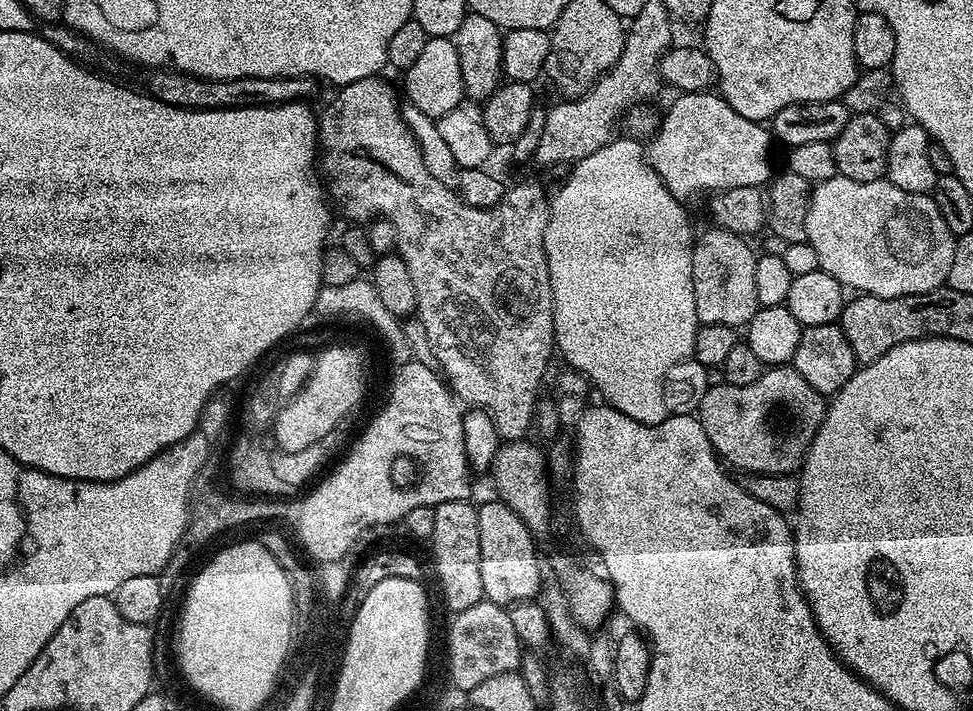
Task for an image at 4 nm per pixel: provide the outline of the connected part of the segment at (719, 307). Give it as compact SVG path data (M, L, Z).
M709 227L709 232L699 233L692 246L692 281L694 306L700 324L721 324L739 329L747 325L757 310L754 294L754 266L757 253L745 237L727 232L724 228Z

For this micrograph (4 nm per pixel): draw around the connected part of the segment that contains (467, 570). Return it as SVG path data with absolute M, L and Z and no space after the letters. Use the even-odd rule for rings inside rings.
M468 500L437 504L435 510L434 530L430 537L432 560L436 563L436 576L440 579L440 588L444 591L444 600L448 603L450 613L457 614L485 599L478 546L480 513L477 505L472 505Z

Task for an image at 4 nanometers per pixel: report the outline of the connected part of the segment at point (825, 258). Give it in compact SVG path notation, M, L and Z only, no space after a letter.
M839 174L811 189L806 234L807 244L814 246L814 254L818 254L819 271L833 276L845 289L882 298L917 296L941 287L950 274L950 262L954 262L957 238L950 226L942 222L942 214L938 214L931 195L898 190L887 178L854 182L854 178Z

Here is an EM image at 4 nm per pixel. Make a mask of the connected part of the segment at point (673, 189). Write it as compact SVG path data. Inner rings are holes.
M712 90L676 97L668 113L659 117L658 127L646 144L648 164L676 200L688 202L695 192L715 194L742 186L760 188L771 181L774 137L763 123L742 118Z

